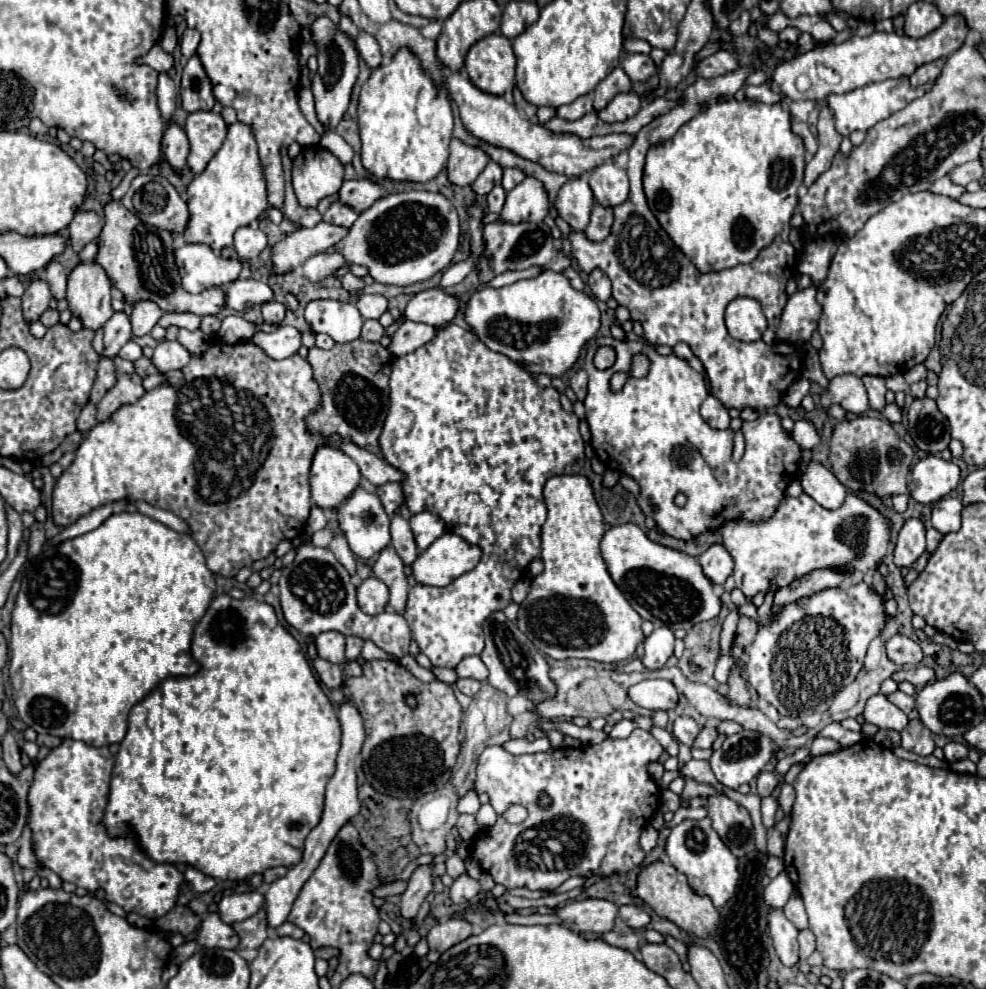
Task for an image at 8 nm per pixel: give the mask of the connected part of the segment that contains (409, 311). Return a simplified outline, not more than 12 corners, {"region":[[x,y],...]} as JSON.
{"region":[[427,289],[409,299],[407,321],[443,327],[457,315],[455,295]]}

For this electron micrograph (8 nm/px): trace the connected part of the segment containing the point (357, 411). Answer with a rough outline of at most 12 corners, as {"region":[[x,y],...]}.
{"region":[[355,339],[307,363],[321,405],[311,435],[375,445],[391,353]]}

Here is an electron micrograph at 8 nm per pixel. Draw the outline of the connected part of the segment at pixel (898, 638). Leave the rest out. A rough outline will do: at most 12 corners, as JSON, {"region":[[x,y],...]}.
{"region":[[893,635],[887,657],[901,665],[917,665],[921,647],[905,637]]}

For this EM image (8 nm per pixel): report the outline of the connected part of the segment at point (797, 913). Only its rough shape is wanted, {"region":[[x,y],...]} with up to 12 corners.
{"region":[[793,893],[783,913],[797,929],[807,929],[807,913],[799,893]]}

